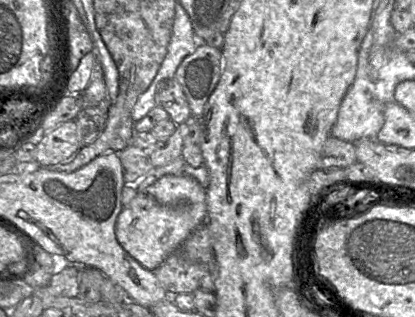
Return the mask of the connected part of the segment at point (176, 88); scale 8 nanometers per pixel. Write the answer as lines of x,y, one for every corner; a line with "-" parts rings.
176,79
159,82
155,93
156,106
163,108
178,126
194,120
186,96

